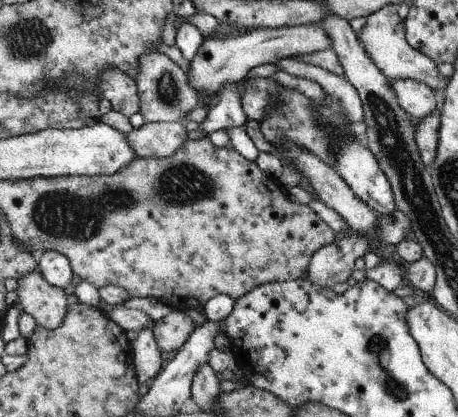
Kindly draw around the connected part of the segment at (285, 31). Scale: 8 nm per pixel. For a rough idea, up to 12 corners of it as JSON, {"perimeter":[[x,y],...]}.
{"perimeter":[[319,23],[212,36],[188,83],[216,96],[252,67],[327,50]]}

